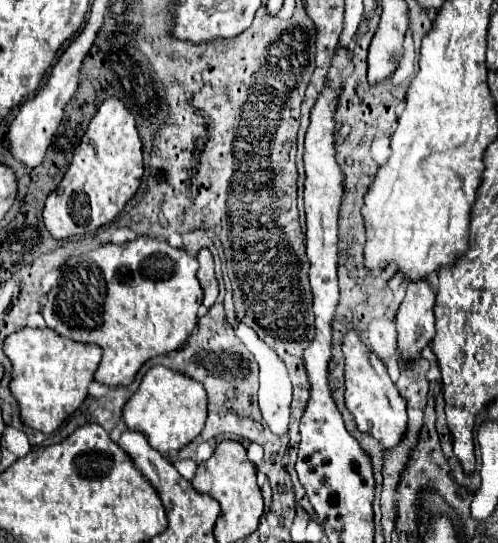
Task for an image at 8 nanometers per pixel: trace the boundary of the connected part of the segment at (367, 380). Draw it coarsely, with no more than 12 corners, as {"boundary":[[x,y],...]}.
{"boundary":[[344,338],[346,408],[384,450],[402,444],[406,400],[384,362]]}

